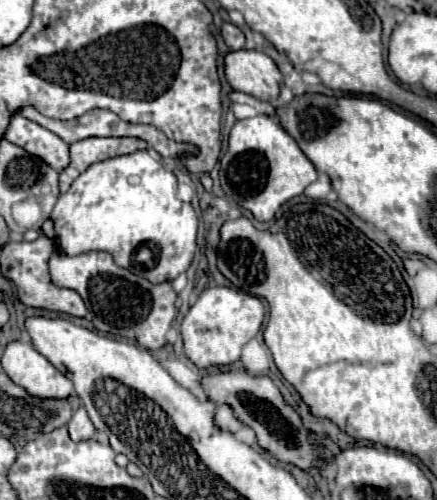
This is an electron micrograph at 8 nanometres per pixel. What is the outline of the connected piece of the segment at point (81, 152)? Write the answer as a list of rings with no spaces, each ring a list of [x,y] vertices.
[[[89,137],[77,143],[71,143],[71,163],[59,173],[59,191],[65,193],[69,185],[93,163],[105,161],[111,157],[129,155],[141,149],[147,149],[147,143],[143,139],[135,137]]]

